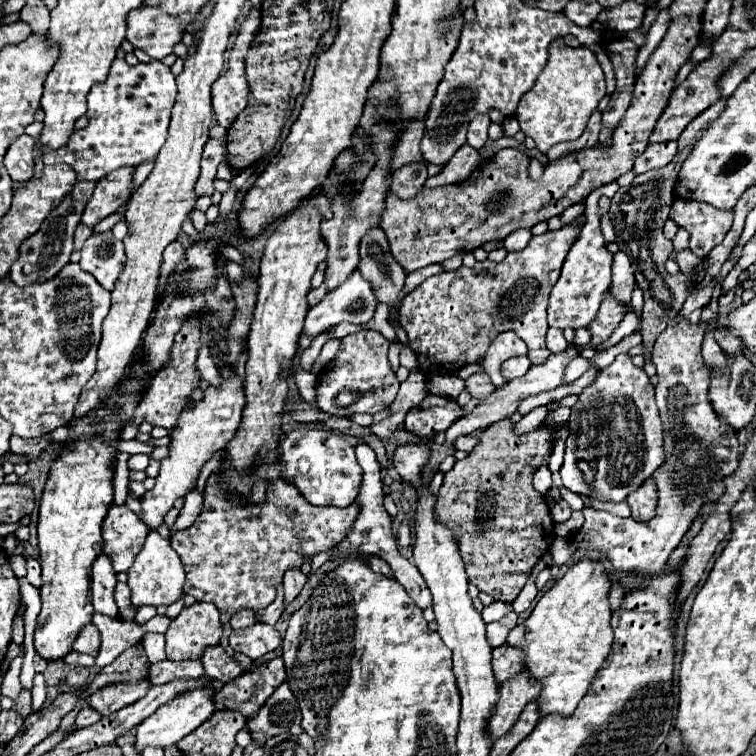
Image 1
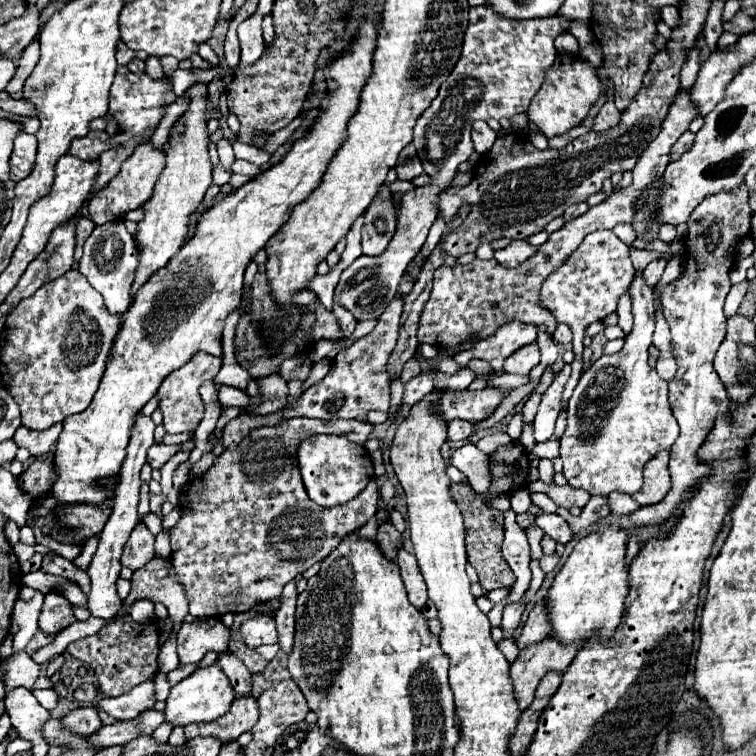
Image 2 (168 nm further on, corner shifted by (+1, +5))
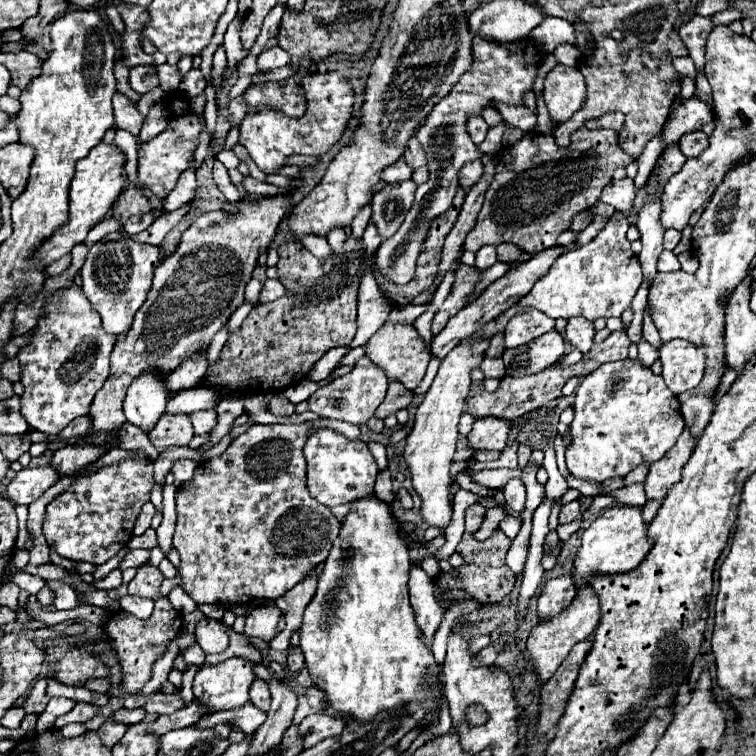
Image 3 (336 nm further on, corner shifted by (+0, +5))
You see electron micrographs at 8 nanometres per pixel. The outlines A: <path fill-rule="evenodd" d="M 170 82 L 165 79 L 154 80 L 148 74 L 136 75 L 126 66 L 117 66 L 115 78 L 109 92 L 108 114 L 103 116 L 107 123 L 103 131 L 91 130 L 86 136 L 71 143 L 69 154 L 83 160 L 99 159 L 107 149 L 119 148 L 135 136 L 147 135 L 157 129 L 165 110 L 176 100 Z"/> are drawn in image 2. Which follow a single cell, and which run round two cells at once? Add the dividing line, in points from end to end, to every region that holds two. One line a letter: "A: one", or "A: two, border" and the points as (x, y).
A: one

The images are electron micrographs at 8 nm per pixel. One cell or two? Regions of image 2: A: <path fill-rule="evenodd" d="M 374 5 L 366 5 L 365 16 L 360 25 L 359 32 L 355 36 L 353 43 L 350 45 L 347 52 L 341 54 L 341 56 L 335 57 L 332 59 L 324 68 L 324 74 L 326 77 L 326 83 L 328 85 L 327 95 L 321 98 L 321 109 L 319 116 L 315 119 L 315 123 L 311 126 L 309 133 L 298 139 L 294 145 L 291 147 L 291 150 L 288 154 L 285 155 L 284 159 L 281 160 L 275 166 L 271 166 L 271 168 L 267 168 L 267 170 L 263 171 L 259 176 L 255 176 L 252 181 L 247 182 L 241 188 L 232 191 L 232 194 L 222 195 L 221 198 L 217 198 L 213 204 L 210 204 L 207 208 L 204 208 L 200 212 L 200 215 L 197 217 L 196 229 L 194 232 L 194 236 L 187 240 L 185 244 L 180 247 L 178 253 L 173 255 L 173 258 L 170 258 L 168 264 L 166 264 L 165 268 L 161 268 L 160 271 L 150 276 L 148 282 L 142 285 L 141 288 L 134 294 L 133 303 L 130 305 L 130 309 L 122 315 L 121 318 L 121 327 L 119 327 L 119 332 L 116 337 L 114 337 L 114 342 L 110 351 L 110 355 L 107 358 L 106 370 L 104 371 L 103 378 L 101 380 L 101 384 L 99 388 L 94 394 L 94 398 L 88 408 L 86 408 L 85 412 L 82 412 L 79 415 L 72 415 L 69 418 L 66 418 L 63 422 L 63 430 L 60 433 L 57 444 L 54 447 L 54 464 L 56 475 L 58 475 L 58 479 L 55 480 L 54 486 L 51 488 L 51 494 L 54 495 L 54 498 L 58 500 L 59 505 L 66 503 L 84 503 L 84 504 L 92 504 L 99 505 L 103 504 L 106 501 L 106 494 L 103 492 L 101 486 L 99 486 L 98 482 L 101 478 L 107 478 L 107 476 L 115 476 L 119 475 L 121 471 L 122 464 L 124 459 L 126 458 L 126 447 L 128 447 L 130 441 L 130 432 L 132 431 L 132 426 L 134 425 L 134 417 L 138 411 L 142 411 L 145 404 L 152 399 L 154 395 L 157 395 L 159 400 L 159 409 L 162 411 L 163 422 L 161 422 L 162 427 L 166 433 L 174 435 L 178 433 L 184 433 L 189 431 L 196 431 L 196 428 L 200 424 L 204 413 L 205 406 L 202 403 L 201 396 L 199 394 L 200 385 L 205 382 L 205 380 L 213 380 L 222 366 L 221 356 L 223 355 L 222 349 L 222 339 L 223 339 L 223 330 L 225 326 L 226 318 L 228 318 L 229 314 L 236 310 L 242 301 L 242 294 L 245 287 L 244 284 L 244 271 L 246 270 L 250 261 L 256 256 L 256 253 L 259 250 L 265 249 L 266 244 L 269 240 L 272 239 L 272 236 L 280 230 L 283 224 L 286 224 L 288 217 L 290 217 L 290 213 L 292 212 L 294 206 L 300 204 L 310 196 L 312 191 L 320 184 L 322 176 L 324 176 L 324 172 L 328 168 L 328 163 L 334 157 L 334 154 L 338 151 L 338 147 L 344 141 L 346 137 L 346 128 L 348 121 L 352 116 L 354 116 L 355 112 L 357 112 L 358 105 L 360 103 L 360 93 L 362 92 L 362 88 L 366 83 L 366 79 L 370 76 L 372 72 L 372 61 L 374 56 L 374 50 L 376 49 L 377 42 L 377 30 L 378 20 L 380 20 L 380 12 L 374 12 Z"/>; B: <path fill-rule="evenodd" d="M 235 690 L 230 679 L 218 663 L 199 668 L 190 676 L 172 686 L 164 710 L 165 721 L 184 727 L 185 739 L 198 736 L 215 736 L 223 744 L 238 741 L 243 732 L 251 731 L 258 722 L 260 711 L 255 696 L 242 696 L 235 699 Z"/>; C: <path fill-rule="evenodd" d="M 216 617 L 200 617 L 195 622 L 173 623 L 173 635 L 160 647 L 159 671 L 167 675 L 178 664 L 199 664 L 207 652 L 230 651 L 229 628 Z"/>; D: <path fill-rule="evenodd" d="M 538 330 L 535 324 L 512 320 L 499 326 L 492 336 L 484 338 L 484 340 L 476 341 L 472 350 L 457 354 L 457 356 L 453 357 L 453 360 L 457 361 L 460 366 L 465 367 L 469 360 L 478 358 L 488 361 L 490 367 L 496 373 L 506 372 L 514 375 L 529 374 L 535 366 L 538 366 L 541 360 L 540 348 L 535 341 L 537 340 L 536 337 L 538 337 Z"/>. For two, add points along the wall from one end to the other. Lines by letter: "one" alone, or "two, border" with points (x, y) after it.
A: two, border (220, 358), (204, 351), (198, 351), (184, 365), (172, 371), (161, 382), (157, 394)
B: two, border (234, 698), (229, 709), (223, 715), (212, 721), (193, 722), (184, 727)
C: two, border (181, 625), (175, 633), (176, 654), (179, 662)
D: two, border (534, 341), (526, 343), (514, 351), (503, 362), (503, 371)

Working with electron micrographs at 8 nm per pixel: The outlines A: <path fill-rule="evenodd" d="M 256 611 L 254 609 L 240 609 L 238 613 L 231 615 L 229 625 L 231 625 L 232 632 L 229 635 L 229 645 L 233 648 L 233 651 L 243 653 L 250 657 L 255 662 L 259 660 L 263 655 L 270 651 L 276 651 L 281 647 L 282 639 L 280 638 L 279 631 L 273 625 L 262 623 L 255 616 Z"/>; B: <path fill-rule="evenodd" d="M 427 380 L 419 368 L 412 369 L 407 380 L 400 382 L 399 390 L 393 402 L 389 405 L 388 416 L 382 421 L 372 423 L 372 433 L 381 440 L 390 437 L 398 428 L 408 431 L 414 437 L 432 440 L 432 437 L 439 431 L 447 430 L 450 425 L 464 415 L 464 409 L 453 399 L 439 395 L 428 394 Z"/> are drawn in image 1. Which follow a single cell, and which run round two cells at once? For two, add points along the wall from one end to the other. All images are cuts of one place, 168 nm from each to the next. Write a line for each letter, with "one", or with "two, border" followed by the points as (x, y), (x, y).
A: two, border (261, 623), (255, 623), (244, 629), (232, 632)
B: two, border (427, 393), (406, 413), (402, 427)

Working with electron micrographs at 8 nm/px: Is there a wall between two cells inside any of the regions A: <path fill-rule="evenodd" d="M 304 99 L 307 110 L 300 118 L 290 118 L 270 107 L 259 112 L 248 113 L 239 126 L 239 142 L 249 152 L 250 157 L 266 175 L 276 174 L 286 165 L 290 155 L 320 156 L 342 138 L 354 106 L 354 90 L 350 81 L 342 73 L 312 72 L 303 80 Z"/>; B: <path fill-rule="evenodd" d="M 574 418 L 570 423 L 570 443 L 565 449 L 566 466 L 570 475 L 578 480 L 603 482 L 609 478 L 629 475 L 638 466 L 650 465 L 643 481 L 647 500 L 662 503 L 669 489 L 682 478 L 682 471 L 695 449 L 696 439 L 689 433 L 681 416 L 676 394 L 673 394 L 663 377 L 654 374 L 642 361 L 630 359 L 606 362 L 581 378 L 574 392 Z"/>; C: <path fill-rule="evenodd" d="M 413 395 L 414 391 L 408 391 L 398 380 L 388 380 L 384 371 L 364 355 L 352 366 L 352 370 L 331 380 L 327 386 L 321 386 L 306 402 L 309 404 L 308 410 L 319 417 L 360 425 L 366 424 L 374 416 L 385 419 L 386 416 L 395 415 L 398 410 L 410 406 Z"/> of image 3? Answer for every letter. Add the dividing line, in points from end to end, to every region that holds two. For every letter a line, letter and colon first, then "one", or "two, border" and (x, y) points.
A: one
B: two, border (686, 427), (675, 440), (675, 443), (661, 457), (649, 464)
C: two, border (388, 380), (384, 399), (377, 406), (374, 415)

